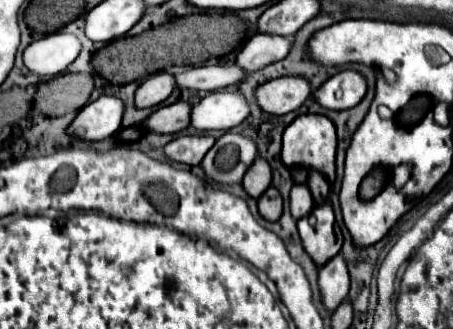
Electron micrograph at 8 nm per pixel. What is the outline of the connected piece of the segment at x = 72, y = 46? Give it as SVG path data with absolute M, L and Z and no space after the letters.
M57 31L33 41L23 51L25 67L35 75L59 75L63 73L79 55L81 43L75 35Z

